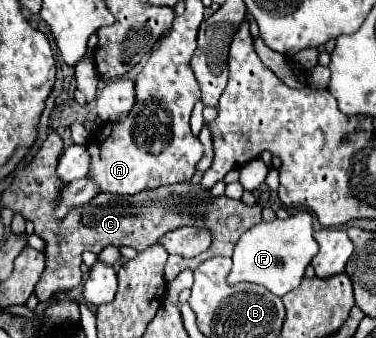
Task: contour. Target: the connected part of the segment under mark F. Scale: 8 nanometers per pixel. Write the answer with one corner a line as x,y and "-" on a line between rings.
298,211
286,219
274,219
270,223
262,221
254,225
250,231
242,233
242,237
236,243
234,255
232,255
232,271
228,275
228,283
258,283
264,285
268,291
274,295
284,295
288,291
294,291
302,277
304,269
312,261
312,257
318,253
320,245
314,239
314,229
312,229
312,215
308,211

